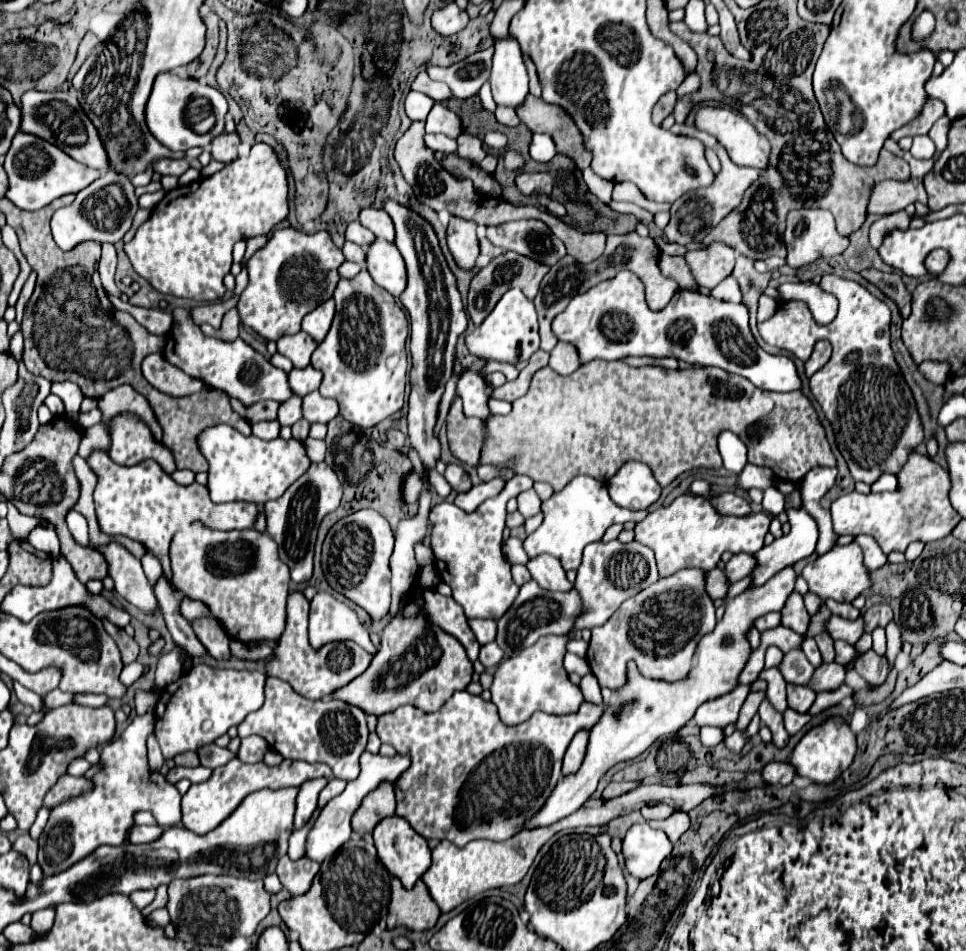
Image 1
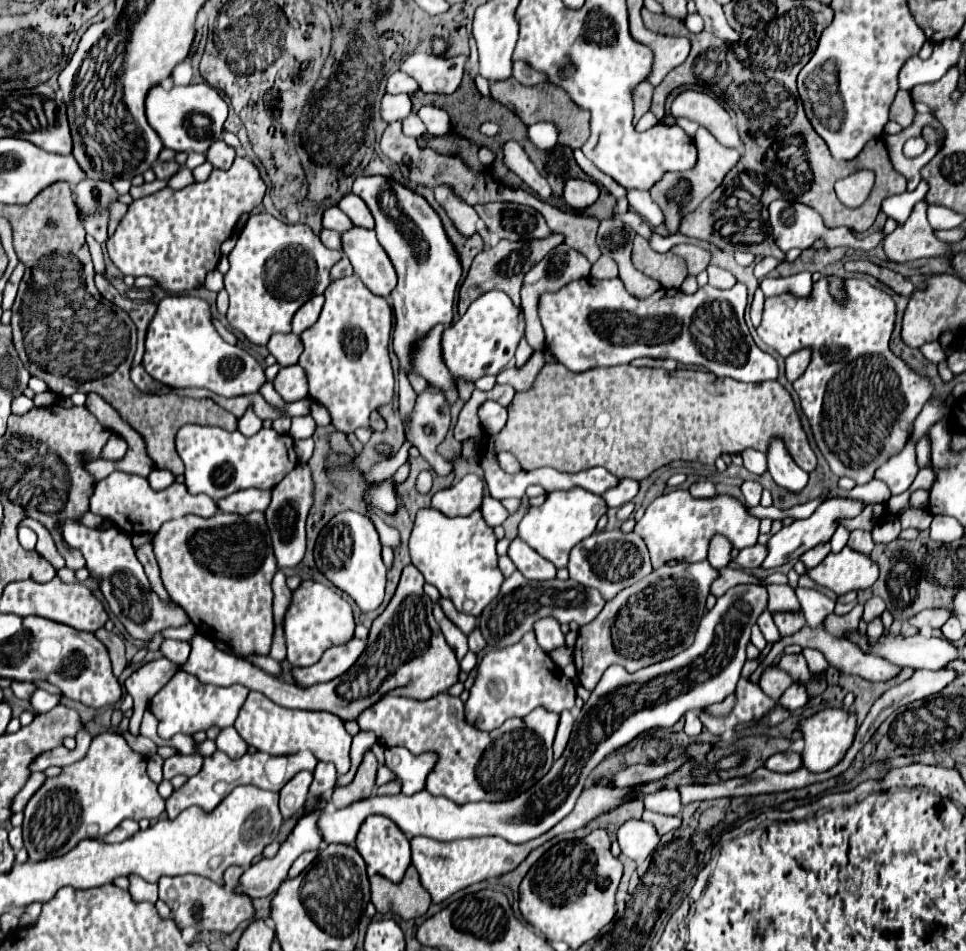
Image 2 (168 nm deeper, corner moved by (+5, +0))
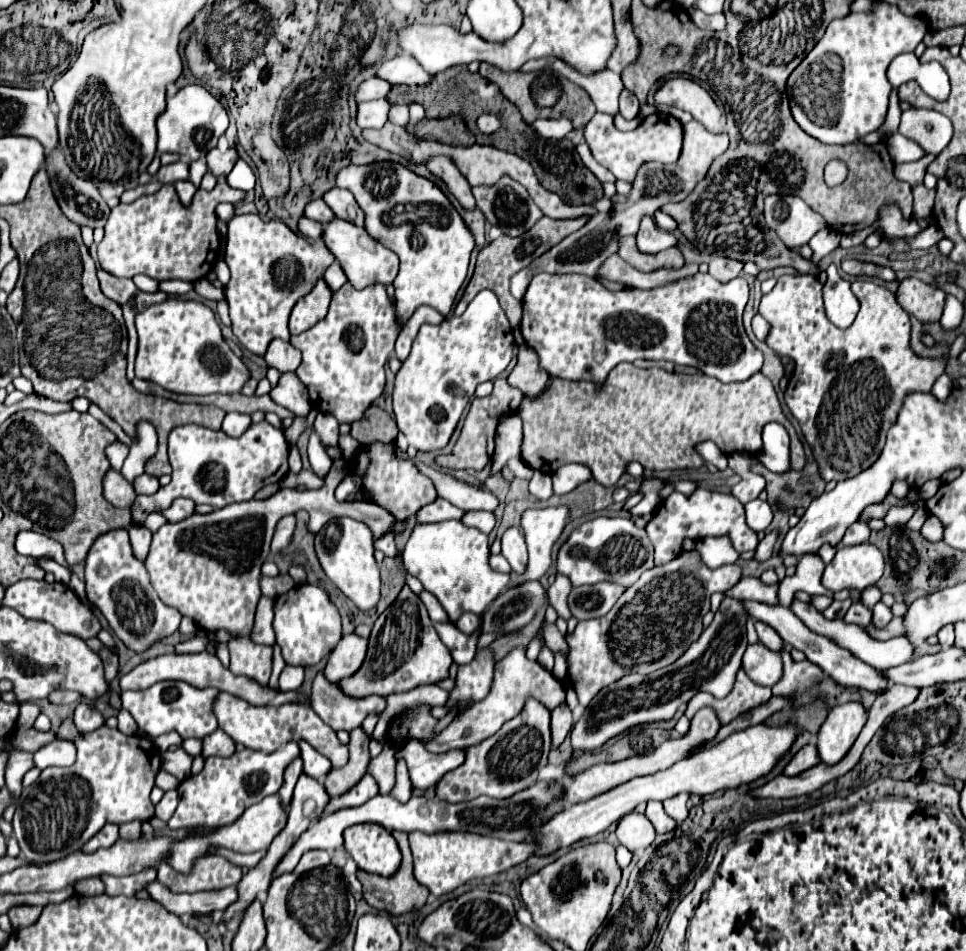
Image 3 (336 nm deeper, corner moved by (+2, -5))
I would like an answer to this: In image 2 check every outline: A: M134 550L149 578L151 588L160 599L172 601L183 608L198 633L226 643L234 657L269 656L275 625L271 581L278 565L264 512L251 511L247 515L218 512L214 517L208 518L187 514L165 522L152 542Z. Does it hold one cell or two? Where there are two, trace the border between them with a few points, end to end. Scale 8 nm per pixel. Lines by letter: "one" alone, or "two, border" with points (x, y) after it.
A: two, border (152, 542), (159, 578), (170, 600)

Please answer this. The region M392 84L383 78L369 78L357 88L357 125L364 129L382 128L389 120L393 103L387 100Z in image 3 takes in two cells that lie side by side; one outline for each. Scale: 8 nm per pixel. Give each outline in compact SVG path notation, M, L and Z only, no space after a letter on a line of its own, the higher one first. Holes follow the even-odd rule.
M369 78L361 82L357 88L355 100L357 100L358 103L362 103L364 101L387 98L392 86L390 82L387 82L387 80L383 78Z
M382 98L358 103L357 107L357 125L362 129L377 129L388 122L393 103Z

